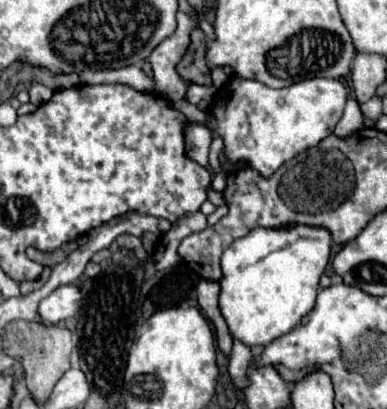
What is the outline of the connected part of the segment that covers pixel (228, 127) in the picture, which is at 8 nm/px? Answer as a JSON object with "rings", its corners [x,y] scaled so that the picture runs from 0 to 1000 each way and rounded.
{"rings":[[[602,188],[540,262],[550,340],[576,340],[576,374],[597,403],[633,394],[674,433],[700,433],[736,394],[855,330],[886,281],[897,218],[871,193],[788,193],[752,213],[700,218],[669,198]]]}

